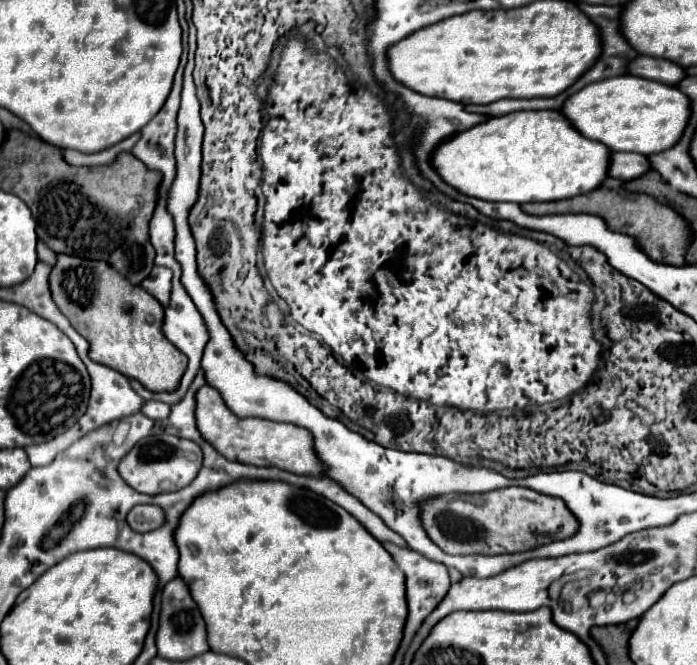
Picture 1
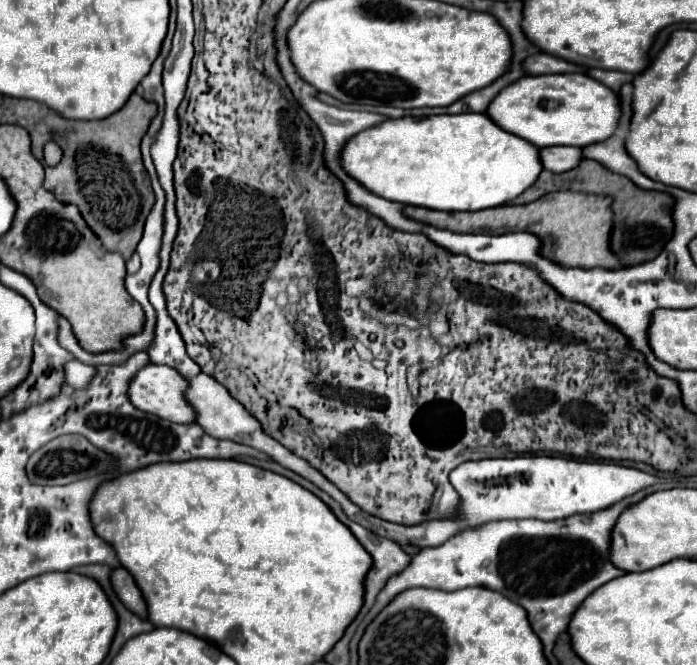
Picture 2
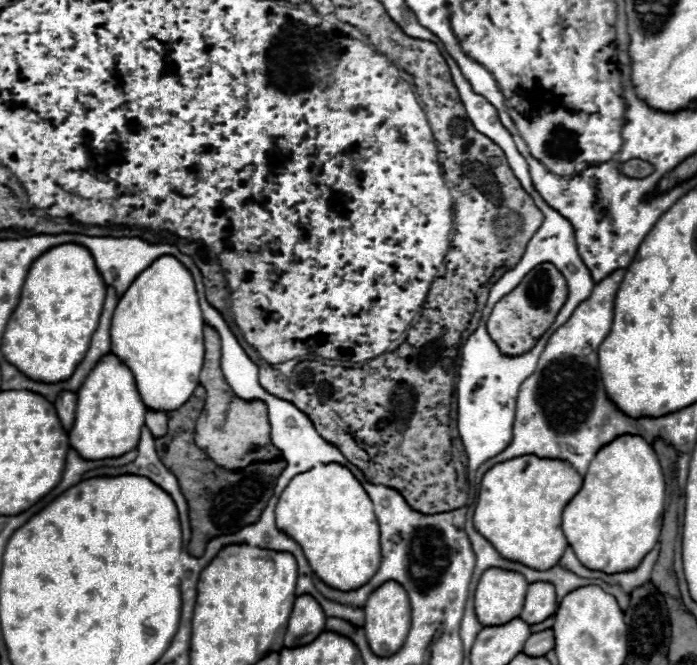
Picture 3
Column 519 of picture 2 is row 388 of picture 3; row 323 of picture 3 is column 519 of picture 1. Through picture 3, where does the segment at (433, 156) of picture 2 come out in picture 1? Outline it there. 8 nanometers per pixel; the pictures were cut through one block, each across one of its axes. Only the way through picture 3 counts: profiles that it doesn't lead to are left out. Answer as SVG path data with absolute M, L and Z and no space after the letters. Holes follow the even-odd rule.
M560 110L490 118L434 152L434 168L456 190L490 202L550 202L596 190L608 176L612 150L582 136Z

